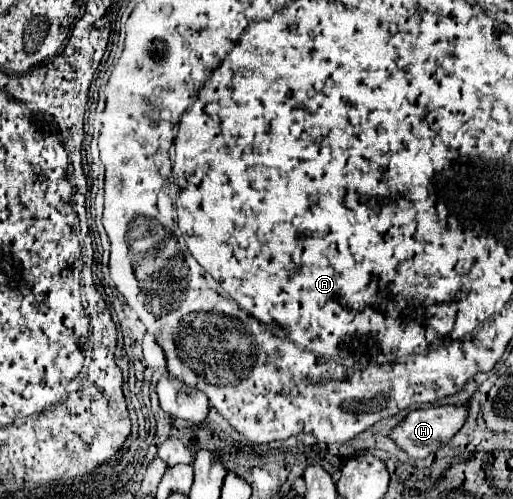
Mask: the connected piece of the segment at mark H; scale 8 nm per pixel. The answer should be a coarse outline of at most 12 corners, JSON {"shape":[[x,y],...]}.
{"shape":[[466,406],[412,410],[390,430],[424,460],[462,428]]}

